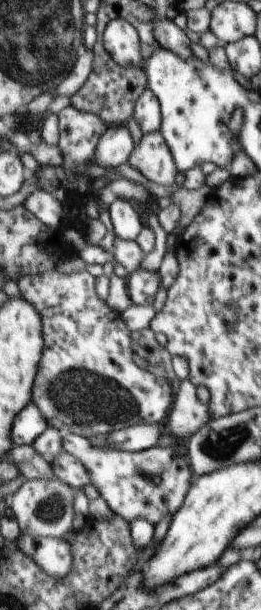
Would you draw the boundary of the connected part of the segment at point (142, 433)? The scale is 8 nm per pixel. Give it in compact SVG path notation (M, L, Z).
M160 424L132 425L108 434L106 447L134 452L152 448L158 444L163 426Z

